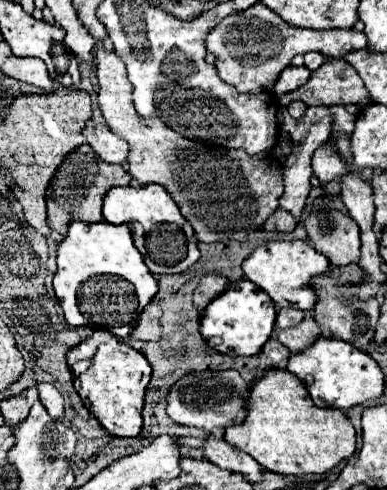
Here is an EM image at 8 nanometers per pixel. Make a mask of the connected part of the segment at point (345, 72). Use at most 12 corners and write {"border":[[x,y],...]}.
{"border":[[327,58],[287,106],[365,104],[367,88],[343,58]]}

